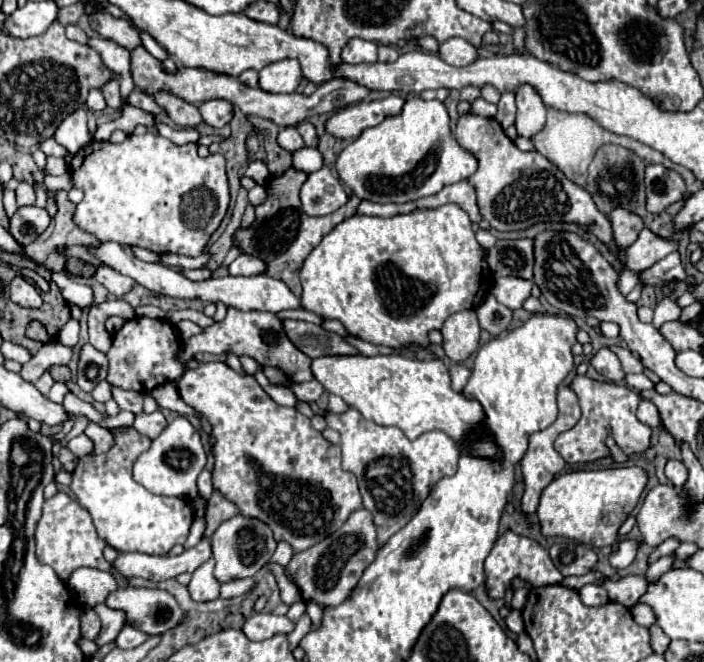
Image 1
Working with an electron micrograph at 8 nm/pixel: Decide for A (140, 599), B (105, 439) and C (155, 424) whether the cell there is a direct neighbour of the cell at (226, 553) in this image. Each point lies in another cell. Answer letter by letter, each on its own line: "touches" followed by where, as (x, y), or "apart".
A: apart
B: apart
C: apart

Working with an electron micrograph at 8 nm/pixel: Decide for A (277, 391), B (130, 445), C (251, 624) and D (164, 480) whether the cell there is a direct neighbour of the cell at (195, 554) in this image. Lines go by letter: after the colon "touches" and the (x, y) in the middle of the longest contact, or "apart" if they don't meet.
A: apart
B: touches (144, 552)
C: apart
D: apart

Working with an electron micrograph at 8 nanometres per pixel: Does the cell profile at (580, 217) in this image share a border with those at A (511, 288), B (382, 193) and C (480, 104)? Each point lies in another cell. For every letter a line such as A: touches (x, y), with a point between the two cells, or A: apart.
A: apart
B: touches (468, 152)
C: touches (481, 116)

